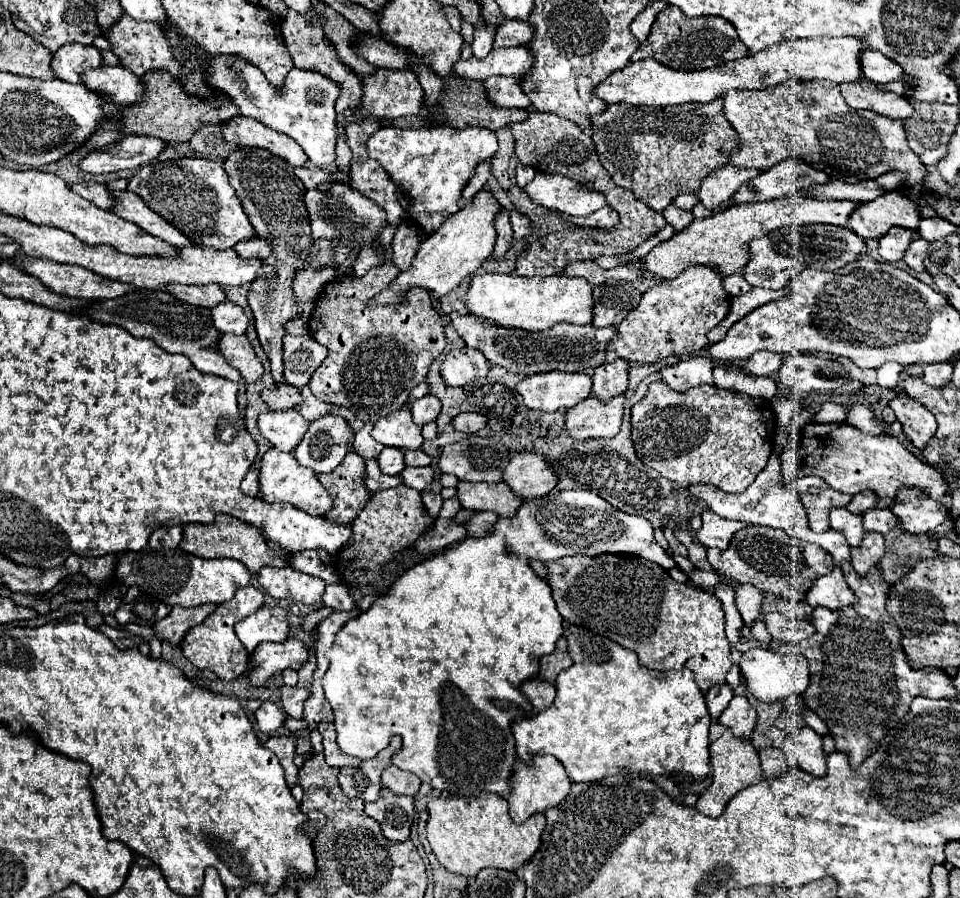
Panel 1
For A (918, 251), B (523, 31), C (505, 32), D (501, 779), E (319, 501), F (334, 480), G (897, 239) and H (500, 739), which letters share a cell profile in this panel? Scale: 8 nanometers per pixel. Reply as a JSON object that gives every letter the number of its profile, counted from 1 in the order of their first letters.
{"A":1,"B":2,"C":2,"D":3,"E":4,"F":5,"G":6,"H":3}

